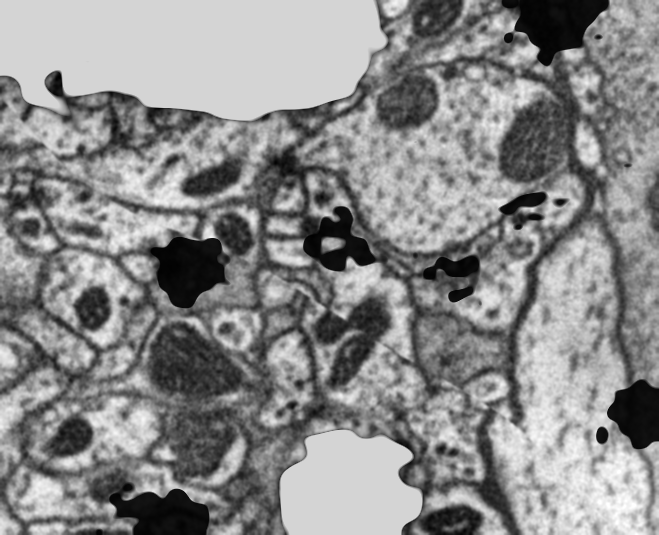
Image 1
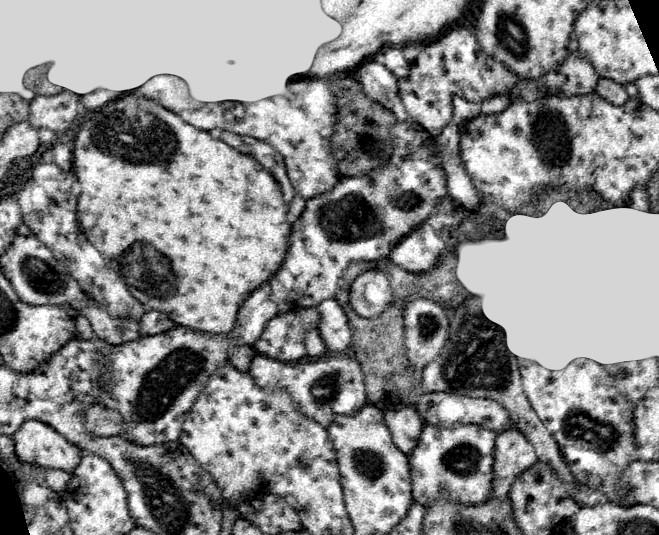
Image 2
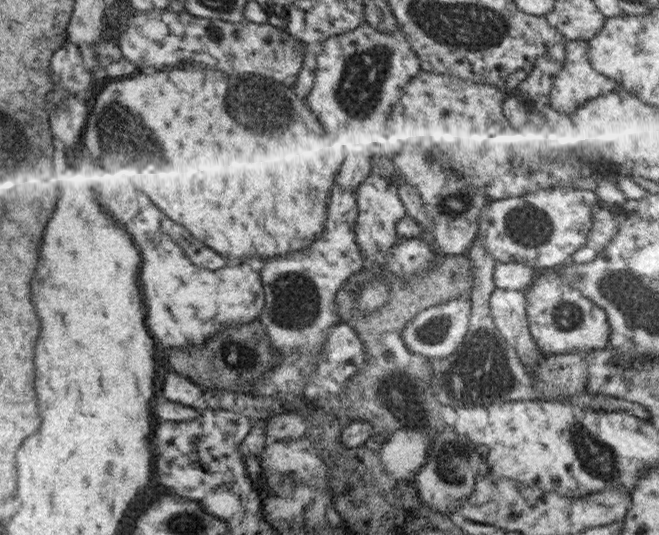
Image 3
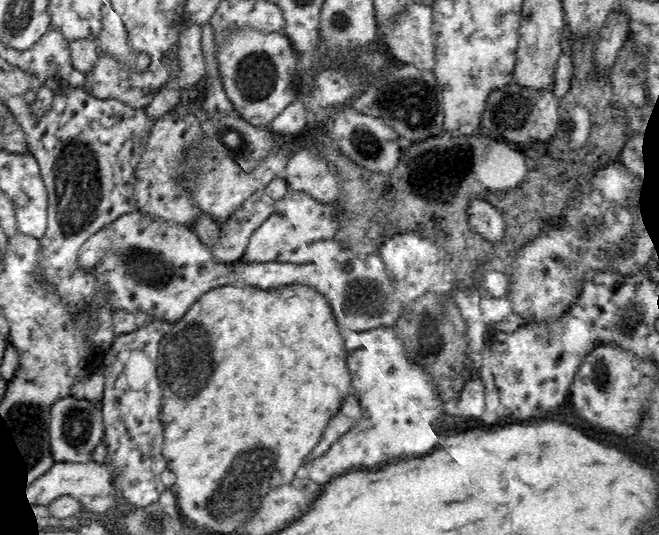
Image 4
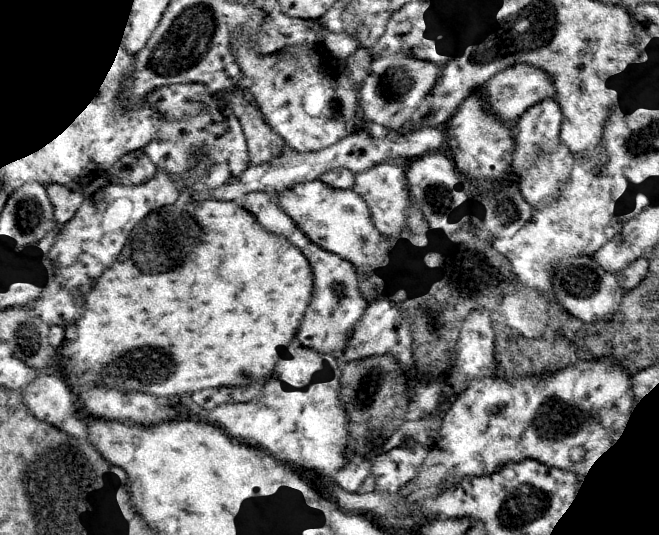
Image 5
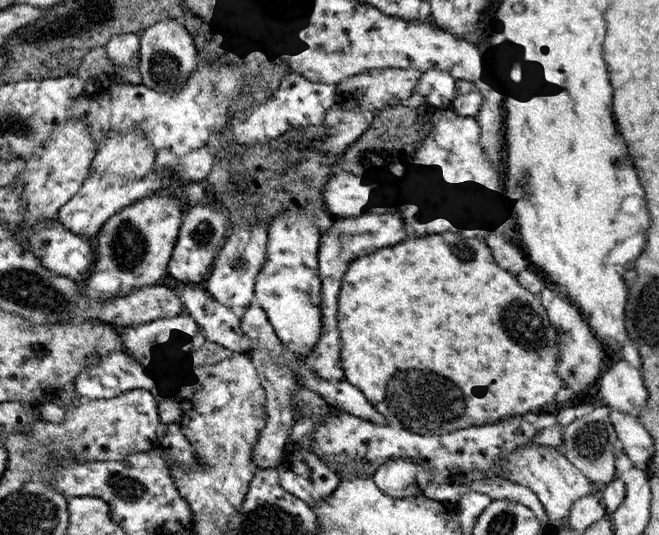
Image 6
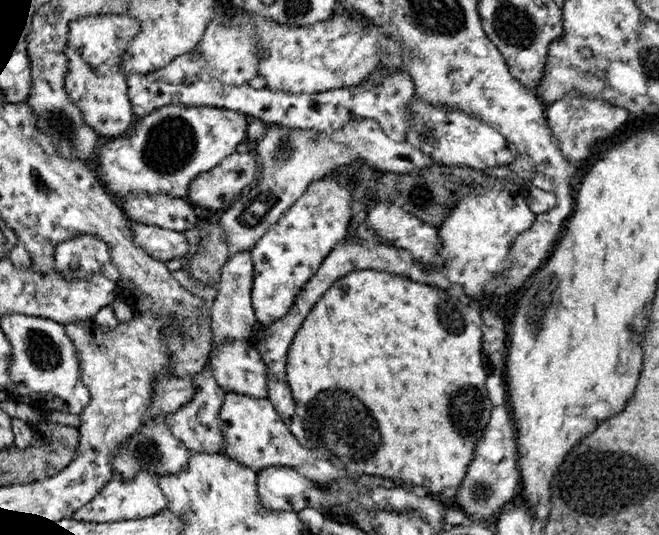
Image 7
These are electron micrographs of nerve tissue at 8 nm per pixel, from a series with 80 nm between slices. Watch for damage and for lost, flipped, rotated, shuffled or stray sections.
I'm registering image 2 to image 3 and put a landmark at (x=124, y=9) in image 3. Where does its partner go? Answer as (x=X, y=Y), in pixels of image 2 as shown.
(x=12, y=183)

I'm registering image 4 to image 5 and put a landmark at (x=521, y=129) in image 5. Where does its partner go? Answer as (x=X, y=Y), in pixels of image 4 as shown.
(x=380, y=31)

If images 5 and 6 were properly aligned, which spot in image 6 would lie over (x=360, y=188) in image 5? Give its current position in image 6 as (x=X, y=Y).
(x=251, y=300)

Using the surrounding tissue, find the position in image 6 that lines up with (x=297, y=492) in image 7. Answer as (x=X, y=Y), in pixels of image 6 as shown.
(x=419, y=475)

